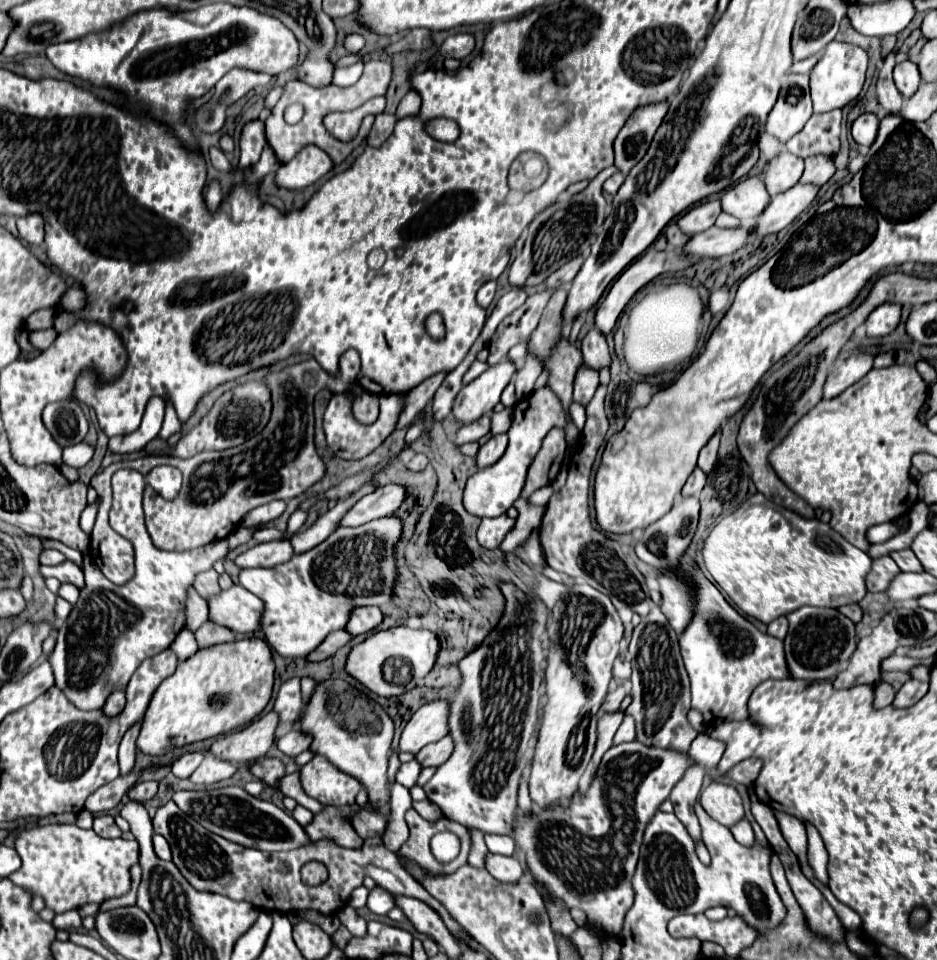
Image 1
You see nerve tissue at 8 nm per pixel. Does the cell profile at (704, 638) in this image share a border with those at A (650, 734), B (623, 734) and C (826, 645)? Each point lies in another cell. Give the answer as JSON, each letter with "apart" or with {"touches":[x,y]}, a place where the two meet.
{"A":{"touches":[686,671]},"B":"apart","C":{"touches":[786,659]}}

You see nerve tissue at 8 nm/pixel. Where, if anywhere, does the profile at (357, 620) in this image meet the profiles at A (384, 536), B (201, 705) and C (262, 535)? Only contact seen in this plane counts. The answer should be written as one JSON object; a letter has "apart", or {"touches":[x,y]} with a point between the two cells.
{"A":{"touches":[359,607]},"B":"apart","C":"apart"}

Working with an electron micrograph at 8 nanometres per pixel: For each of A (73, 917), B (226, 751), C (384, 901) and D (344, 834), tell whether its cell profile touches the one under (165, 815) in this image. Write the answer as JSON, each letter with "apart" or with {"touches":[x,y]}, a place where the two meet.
{"A":"apart","B":"apart","C":{"touches":[385,889]},"D":{"touches":[338,842]}}

